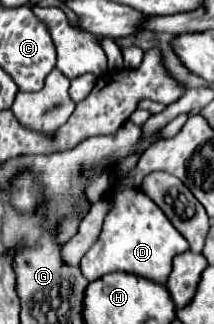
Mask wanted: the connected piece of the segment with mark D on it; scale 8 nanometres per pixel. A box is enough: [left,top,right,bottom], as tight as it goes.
[80,179,188,283]

